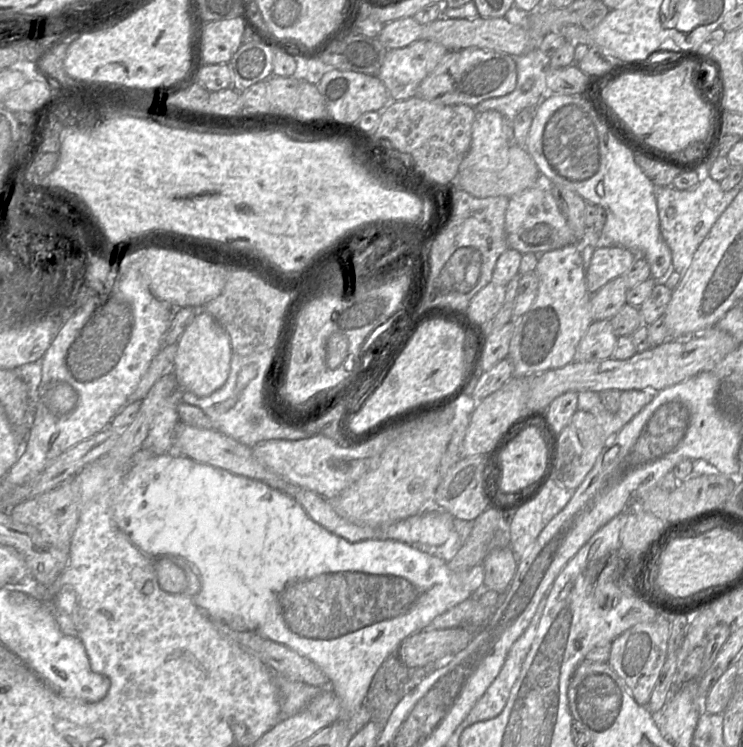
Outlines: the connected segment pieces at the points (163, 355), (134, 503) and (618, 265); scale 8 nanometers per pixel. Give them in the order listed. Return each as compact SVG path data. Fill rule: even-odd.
M177 344L162 346L127 402L142 401L155 382L163 374L173 369L173 358L176 347Z
M178 452L148 455L145 459L136 462L111 502L111 512L118 528L144 554L156 559L155 582L162 589L176 596L188 597L190 593L193 593L194 603L212 620L224 623L235 631L258 632L314 662L326 674L329 680L328 687L340 700L341 712L338 718L340 720L349 720L360 710L376 671L389 656L398 651L400 644L408 636L423 631L437 616L466 599L475 597L475 594L484 589L485 573L482 564L475 565L464 572L454 572L449 568L447 561L428 554L417 546L391 539L349 542L314 522L303 507L288 494L273 489L261 481L198 462Z
M619 245L597 247L585 272L587 290L595 294L614 278L625 275L637 255Z

